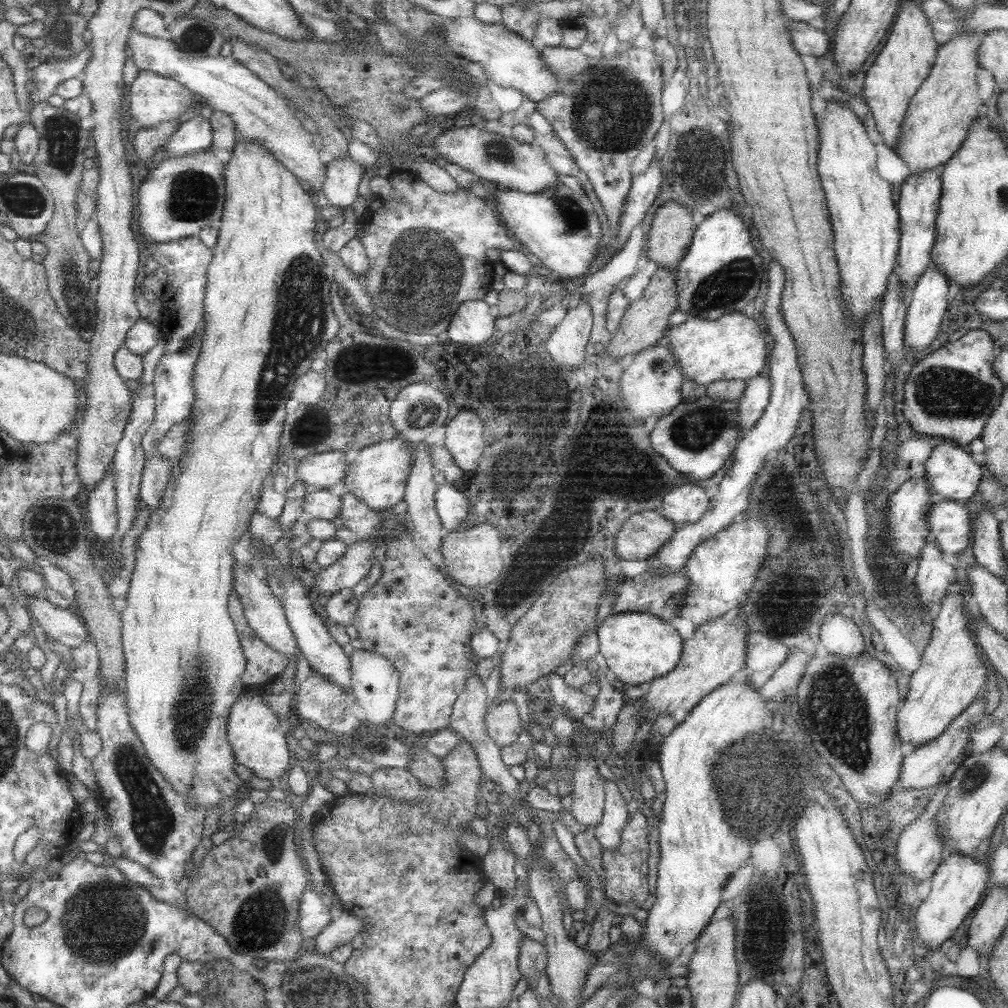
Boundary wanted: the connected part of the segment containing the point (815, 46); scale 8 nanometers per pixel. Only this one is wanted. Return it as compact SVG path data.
M794 23L789 25L793 49L801 56L812 54L821 57L830 50L830 37L820 29L812 27L809 23Z

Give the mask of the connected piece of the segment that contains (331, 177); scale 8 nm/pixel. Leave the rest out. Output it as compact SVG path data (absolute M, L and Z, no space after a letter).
M351 156L334 158L327 166L323 192L332 206L347 210L360 196L360 184L364 182L367 168Z

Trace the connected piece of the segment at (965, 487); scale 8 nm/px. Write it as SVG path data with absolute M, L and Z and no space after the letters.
M940 443L926 459L924 473L932 493L946 500L965 502L977 491L982 468L965 447Z

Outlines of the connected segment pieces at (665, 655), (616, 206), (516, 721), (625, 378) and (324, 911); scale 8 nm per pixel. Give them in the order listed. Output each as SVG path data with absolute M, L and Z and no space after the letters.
M619 612L605 618L597 627L599 658L605 659L616 679L625 687L638 686L668 674L680 660L683 638L666 620L644 612Z
M632 44L625 49L621 48L617 55L609 59L600 58L597 65L590 65L577 77L561 84L558 90L537 102L538 112L550 122L558 138L576 160L578 168L586 173L596 196L600 198L614 237L626 195L630 190L632 161L638 156L642 147L654 138L664 118L662 116L664 100L660 98L660 94L665 94L666 90L662 88L665 88L666 84L662 84L663 74L656 62L653 52Z
M511 698L487 710L485 716L488 736L500 748L515 742L524 730L522 723L518 709Z
M664 336L660 343L638 353L630 366L623 370L619 380L619 395L632 418L636 420L644 420L650 416L668 416L683 401L680 390L685 379L674 355L668 349L667 342L668 339Z
M308 890L302 898L299 922L305 938L313 941L319 937L333 919L331 906L326 905L324 897L314 890Z

